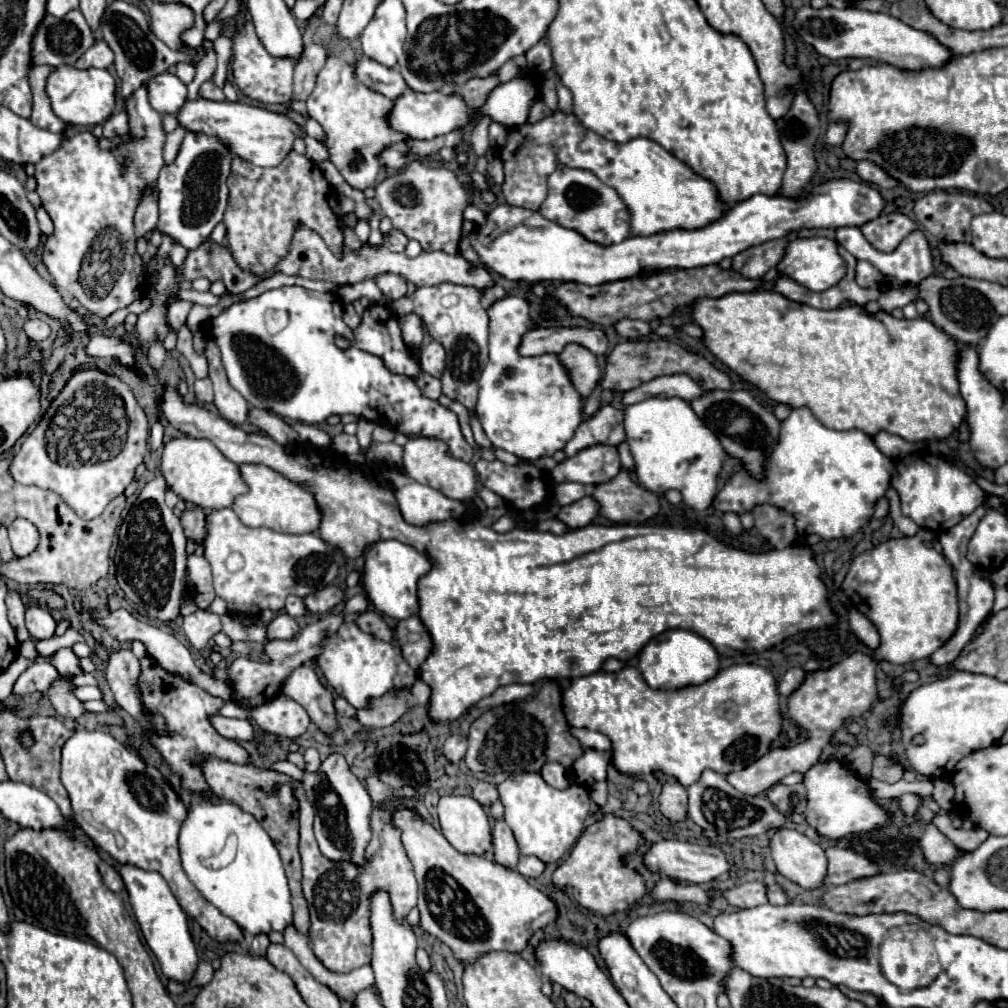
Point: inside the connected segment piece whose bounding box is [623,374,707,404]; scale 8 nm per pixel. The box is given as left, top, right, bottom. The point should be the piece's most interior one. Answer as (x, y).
(680, 385)

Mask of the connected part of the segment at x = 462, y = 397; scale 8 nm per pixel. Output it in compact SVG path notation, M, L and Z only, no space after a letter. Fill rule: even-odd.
M443 282L437 286L421 286L411 296L403 296L391 302L397 316L417 314L427 328L427 334L439 342L447 352L447 368L441 376L443 394L451 400L459 400L467 410L475 408L477 402L477 382L481 370L487 364L487 338L489 338L489 318L481 306L481 290L473 286L459 286Z

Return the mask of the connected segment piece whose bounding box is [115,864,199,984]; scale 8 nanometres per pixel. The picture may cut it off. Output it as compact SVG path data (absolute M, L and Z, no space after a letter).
M117 864L115 868L119 870L119 874L123 878L133 914L141 926L141 932L143 932L147 946L151 948L151 952L155 954L155 958L161 966L161 972L169 980L187 984L197 970L199 958L197 958L195 944L189 934L187 914L181 910L179 902L175 900L173 892L169 890L169 884L165 882L165 878L159 872L149 872L149 870L137 868L133 864Z

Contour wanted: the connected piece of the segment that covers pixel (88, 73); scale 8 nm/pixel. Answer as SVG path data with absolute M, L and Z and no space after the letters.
M59 66L47 80L47 94L53 112L65 122L75 126L103 124L115 110L115 80L107 70L77 70L73 66Z

